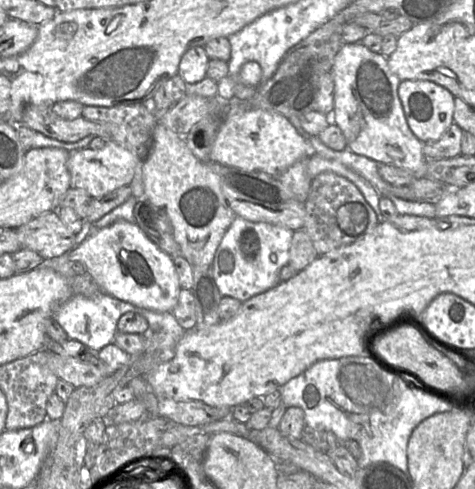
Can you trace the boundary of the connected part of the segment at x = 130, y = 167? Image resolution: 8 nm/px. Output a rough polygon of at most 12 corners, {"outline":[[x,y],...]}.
{"outline":[[114,140],[69,151],[71,187],[92,198],[129,185],[139,160]]}

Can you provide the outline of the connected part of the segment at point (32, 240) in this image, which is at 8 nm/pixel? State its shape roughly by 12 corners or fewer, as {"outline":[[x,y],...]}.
{"outline":[[56,210],[16,228],[22,247],[50,259],[76,235]]}

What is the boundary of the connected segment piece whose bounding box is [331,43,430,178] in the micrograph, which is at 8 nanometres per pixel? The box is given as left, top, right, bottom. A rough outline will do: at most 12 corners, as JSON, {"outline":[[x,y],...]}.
{"outline":[[343,44],[332,124],[348,150],[427,175],[387,57]]}

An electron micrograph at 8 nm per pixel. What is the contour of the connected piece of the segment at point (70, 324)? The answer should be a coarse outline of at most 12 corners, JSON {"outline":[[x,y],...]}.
{"outline":[[102,291],[56,308],[68,338],[99,352],[137,306]]}

